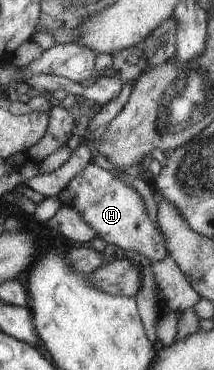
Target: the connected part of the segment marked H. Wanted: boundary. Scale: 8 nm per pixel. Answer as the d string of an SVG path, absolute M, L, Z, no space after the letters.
M88 162L66 183L64 189L69 197L66 205L74 208L94 231L96 237L106 243L114 243L123 251L136 251L150 262L163 260L167 256L167 246L163 235L156 231L144 209L142 198L136 190L122 185L109 171Z

